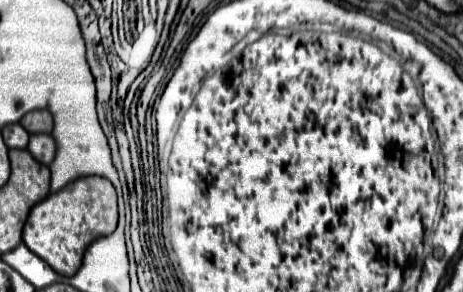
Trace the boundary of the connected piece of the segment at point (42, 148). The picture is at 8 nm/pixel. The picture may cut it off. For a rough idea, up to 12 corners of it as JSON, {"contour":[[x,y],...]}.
{"contour":[[33,134],[27,150],[41,164],[55,158],[55,140],[49,134]]}

